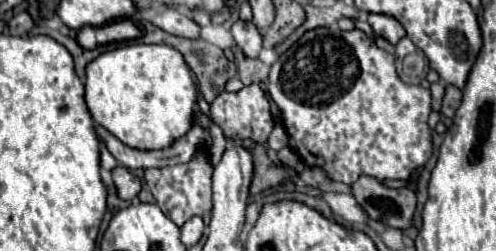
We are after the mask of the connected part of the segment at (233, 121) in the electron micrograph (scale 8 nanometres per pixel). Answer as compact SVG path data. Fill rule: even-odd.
M249 84L243 86L239 92L221 92L213 102L211 102L211 120L223 130L227 140L245 140L251 138L259 144L267 144L267 138L273 130L273 116L271 116L271 104L265 92L261 90L259 84Z

